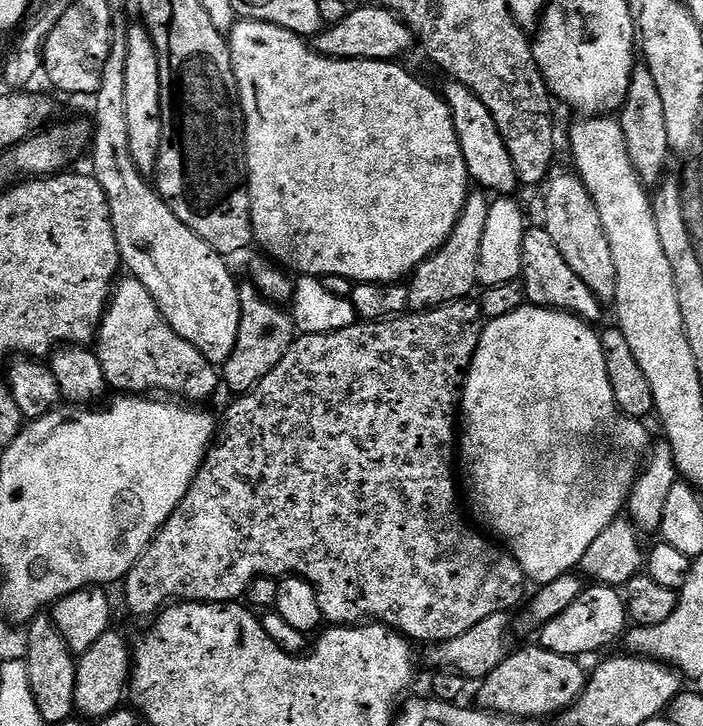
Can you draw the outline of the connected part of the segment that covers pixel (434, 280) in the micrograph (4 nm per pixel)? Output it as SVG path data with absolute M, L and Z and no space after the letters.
M476 190L469 194L450 238L413 271L407 281L410 294L408 306L412 312L426 312L429 308L441 308L443 304L455 300L466 300L477 291L478 250L482 250L482 234L486 230L489 203L489 197L483 191Z

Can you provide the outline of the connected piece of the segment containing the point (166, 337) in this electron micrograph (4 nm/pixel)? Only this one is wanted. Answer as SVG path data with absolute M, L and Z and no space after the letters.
M124 279L112 289L104 321L100 323L100 331L94 341L94 351L98 362L102 362L102 374L106 374L109 389L117 388L115 391L120 394L167 394L184 402L204 402L200 400L210 399L215 394L216 387L221 387L222 384L217 365L202 358L202 354L198 354L198 350L194 350L186 338L182 338L168 325L162 310L158 310L158 302L150 298L150 290L146 290L142 282Z

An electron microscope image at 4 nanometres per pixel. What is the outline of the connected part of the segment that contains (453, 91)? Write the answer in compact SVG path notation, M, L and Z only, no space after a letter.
M449 79L448 85L442 88L442 95L454 122L454 130L458 134L458 142L462 146L462 158L466 158L469 177L476 180L481 189L492 194L512 194L518 188L514 162L510 158L510 150L506 150L506 142L486 106L470 90L470 86L462 86L462 82Z

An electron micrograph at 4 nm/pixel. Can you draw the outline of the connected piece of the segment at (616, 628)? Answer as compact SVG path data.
M588 586L584 593L558 618L554 618L550 623L543 625L539 629L539 647L550 650L554 654L566 654L577 658L585 658L591 652L600 652L603 648L608 648L616 639L625 635L629 627L628 605L625 597L617 589L607 586Z

